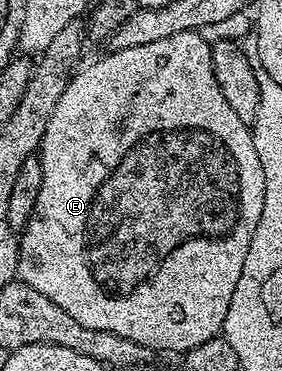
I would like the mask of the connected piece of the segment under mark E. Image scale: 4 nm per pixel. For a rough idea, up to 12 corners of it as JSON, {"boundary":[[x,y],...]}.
{"boundary":[[200,31],[63,90],[20,283],[222,335],[265,179]]}

